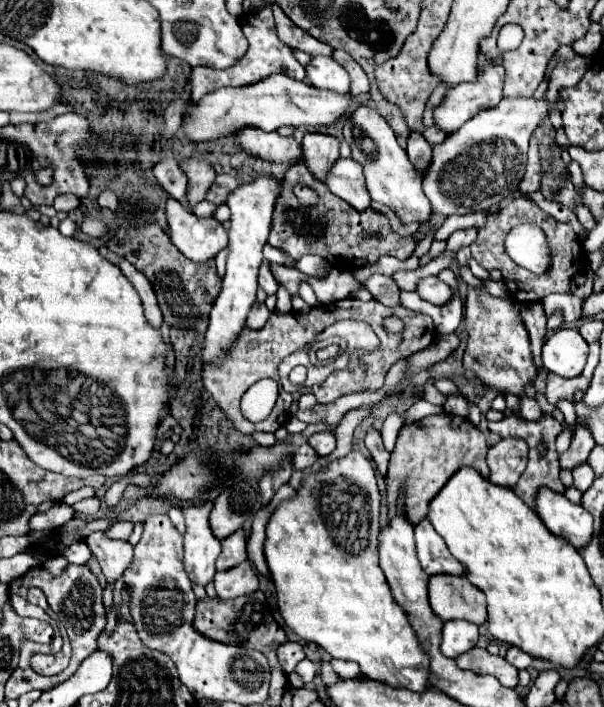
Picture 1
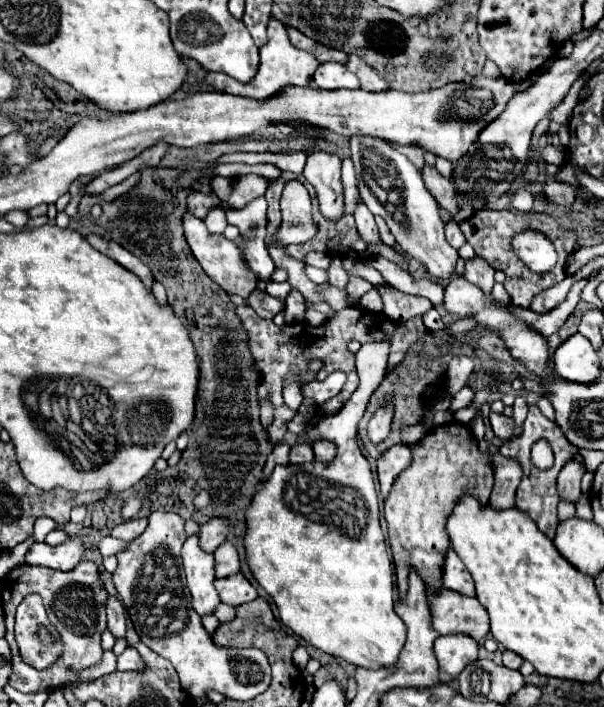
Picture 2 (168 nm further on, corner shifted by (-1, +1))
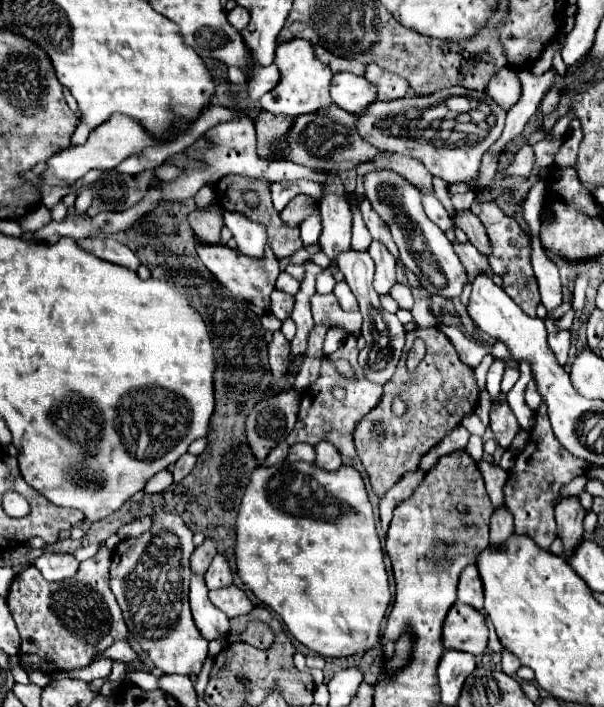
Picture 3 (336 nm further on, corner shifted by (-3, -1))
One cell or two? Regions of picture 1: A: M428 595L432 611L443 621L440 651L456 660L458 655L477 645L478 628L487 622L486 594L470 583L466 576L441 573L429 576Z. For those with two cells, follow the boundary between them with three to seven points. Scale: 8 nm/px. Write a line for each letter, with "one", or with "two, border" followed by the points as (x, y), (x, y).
A: two, border (443, 622), (451, 619), (464, 619), (474, 622), (478, 626)

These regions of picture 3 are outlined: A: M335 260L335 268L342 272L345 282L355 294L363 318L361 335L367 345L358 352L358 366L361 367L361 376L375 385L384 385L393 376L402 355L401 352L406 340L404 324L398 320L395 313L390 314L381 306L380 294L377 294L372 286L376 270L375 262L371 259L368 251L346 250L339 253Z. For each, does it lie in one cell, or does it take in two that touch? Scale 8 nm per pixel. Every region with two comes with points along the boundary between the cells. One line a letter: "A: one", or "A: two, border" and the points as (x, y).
A: one

